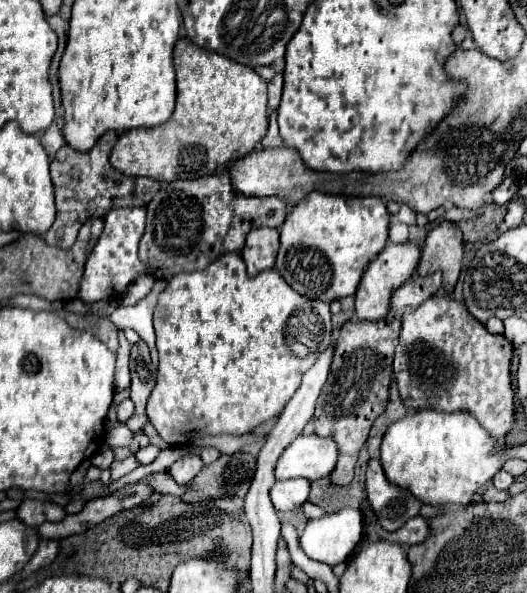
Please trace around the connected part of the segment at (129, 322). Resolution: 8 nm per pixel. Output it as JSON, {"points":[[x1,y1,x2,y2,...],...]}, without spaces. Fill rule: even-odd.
{"points":[[155,281,153,291,141,299,137,305,133,307,115,307,115,311,109,315,109,319,115,323,117,329,125,329,131,327,133,331,139,333,139,337,149,345,149,349,155,347,155,331,153,331,153,307,157,301,157,295,161,293,161,289,165,289,165,281]]}

